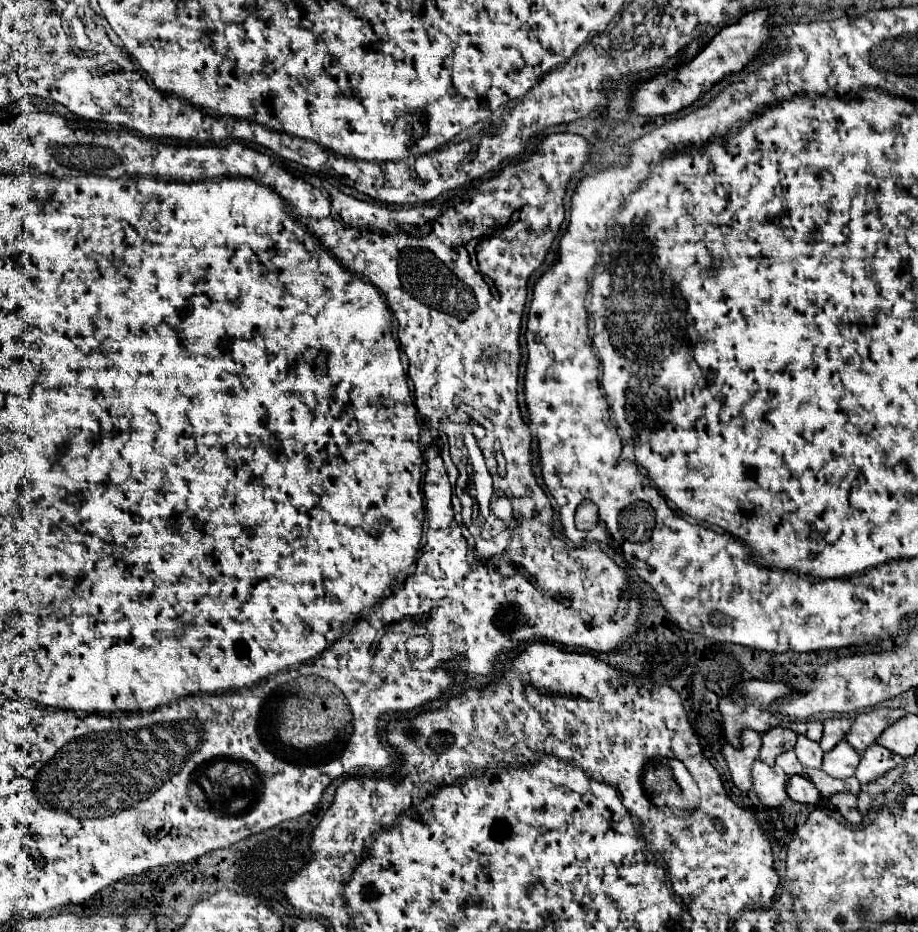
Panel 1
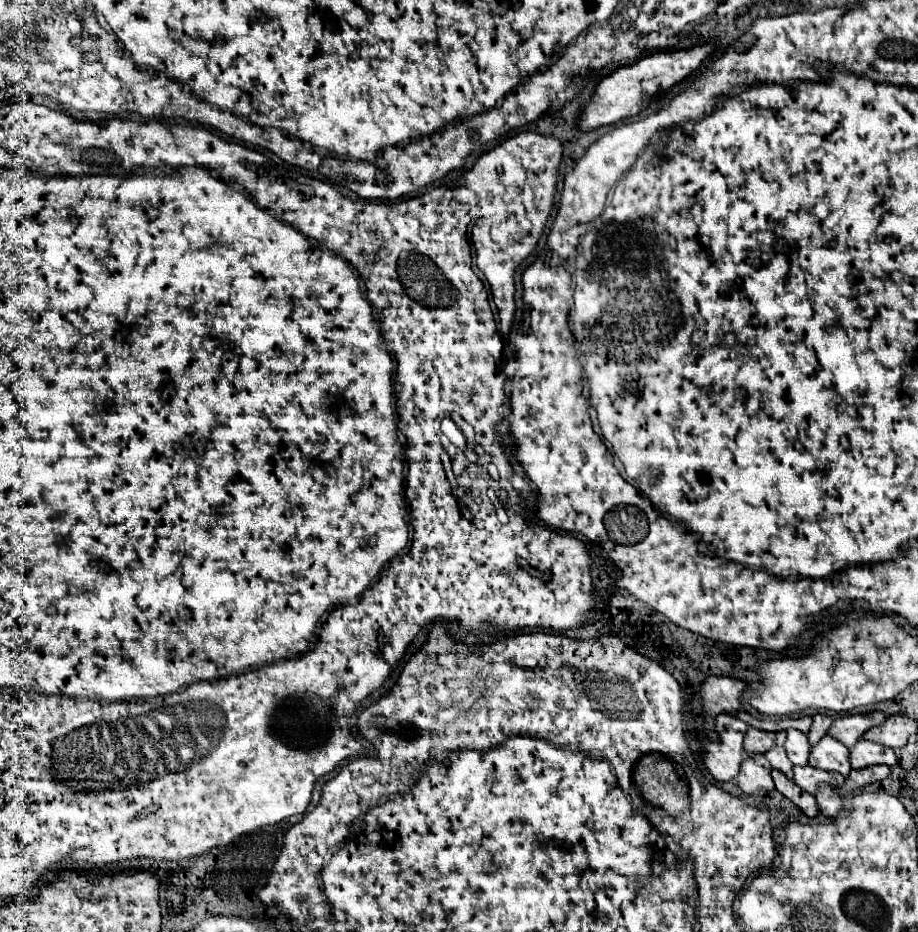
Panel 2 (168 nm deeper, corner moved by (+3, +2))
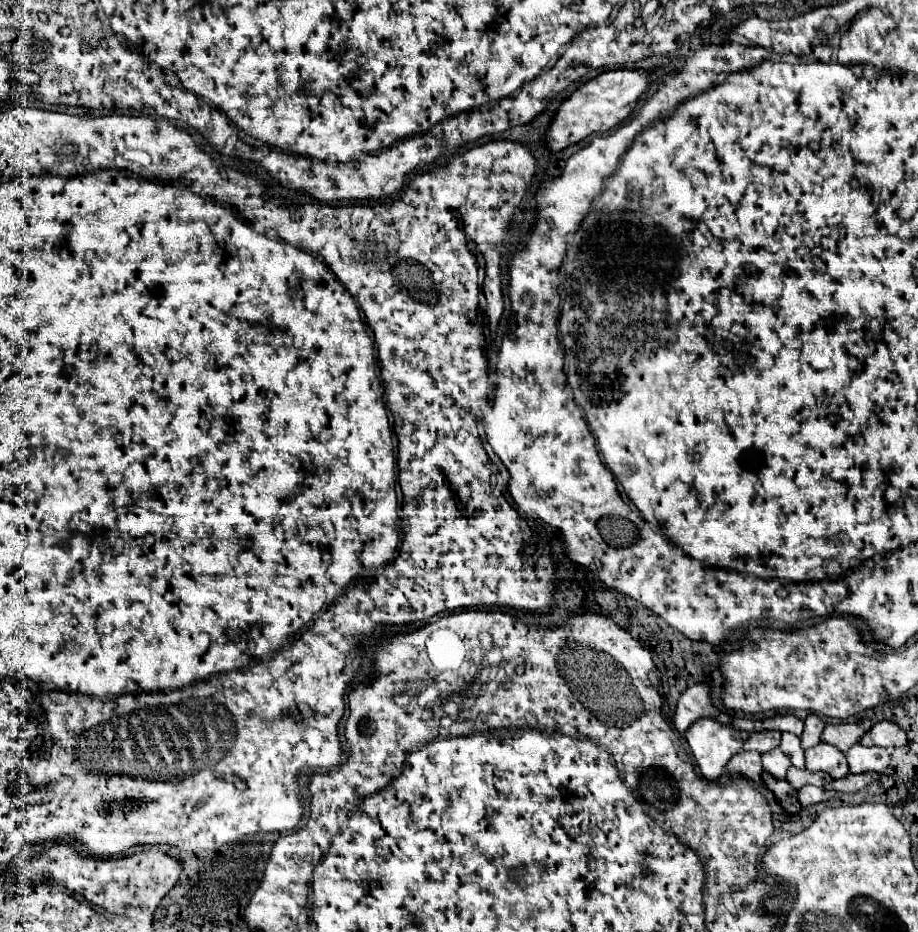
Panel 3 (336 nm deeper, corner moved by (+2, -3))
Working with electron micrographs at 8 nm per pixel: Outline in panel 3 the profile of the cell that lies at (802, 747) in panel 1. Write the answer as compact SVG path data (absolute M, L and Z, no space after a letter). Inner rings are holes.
M783 732L779 748L783 750L783 754L787 754L791 758L791 764L795 768L805 768L805 756L803 756L803 748L801 748L799 736L795 736L791 732Z

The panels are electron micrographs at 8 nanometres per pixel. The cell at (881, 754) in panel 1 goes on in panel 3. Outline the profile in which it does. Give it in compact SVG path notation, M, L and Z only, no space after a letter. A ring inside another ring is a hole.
M855 744L847 750L847 762L849 762L849 772L851 774L861 774L861 772L883 772L889 764L889 750L887 748L867 748L863 744Z

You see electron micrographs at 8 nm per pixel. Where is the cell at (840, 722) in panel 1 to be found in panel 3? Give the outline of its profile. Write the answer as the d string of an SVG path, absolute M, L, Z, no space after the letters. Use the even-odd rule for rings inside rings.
M809 714L805 720L805 728L803 728L803 734L801 734L801 746L807 750L807 748L813 748L815 744L821 742L821 734L823 734L823 720L815 714Z

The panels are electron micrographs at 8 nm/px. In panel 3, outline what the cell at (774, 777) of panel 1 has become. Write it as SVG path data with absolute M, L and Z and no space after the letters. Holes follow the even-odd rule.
M739 750L739 754L735 754L735 758L731 758L731 762L727 764L727 770L741 774L755 784L761 784L761 772L763 772L761 754Z

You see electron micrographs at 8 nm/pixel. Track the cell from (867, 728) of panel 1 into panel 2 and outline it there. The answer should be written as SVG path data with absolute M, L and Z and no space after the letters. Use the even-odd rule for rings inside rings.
M872 711L866 715L846 715L832 723L832 727L828 729L828 735L832 735L840 743L844 743L848 749L852 749L868 729L882 725L884 719L886 715L882 711Z

